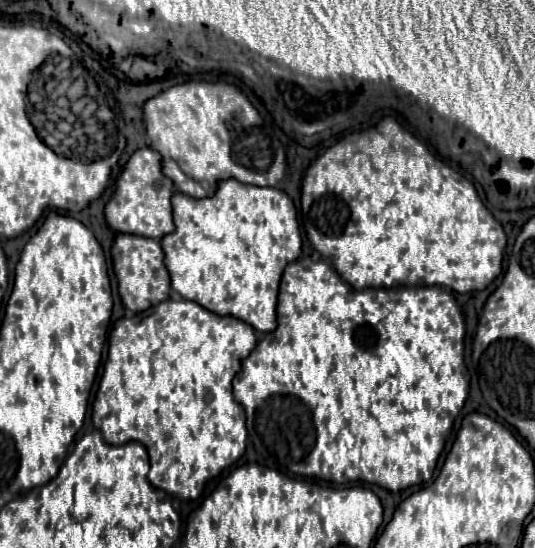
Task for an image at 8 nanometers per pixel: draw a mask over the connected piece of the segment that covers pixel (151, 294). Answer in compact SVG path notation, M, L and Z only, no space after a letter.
M119 234L111 248L111 256L113 256L115 276L119 282L119 296L125 304L125 308L129 308L133 314L145 312L145 310L153 308L155 304L161 304L163 300L169 298L171 278L169 278L169 270L165 268L165 262L163 262L165 256L163 256L161 244L157 240L133 236L133 234Z

